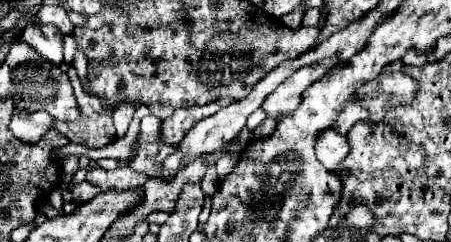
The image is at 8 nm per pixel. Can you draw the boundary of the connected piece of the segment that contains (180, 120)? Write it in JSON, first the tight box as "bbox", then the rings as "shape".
{"bbox":[160,98,232,146],"shape":[[[218,98],[218,100],[214,100],[210,102],[210,104],[204,104],[204,106],[180,108],[180,110],[176,110],[170,118],[166,118],[166,120],[162,122],[162,134],[160,134],[160,136],[164,136],[164,140],[168,140],[168,144],[176,146],[176,144],[182,142],[182,138],[188,134],[188,130],[190,130],[196,122],[200,122],[200,120],[216,114],[218,110],[231,103],[232,100],[229,98]]]}

